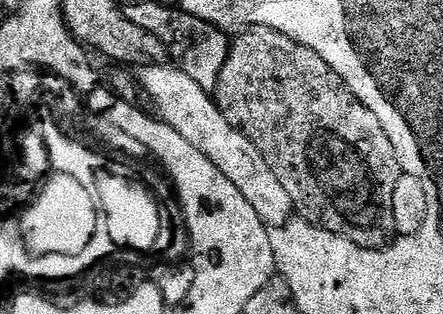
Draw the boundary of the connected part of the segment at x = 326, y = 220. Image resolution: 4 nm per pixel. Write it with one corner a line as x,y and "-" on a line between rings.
261,25
247,26
243,31
237,32
231,42
228,58
222,67
222,75
218,75
214,100
216,106
222,111
222,115
226,115
226,123
230,123
238,131
242,131
242,135
246,135
246,139
250,139
250,143
254,143
254,147
258,147
262,159
266,159
266,167
270,167
270,171
274,171
274,175
278,175
278,183
282,183
282,187
286,187
286,195
290,195
293,210
303,220
310,222
311,225
317,225
320,229
330,231
342,239
350,239
350,243
363,249
385,248
397,236
394,227
394,186
398,184
402,170
398,155
394,151
394,143
390,143
382,123
378,123
378,119
374,119
374,111
367,109
344,86
343,79
330,67
330,63
326,63
326,59
322,59
322,55
318,55
314,51
310,51
310,47
300,45
294,39
290,39
290,35
282,35
282,31
274,31
270,27

